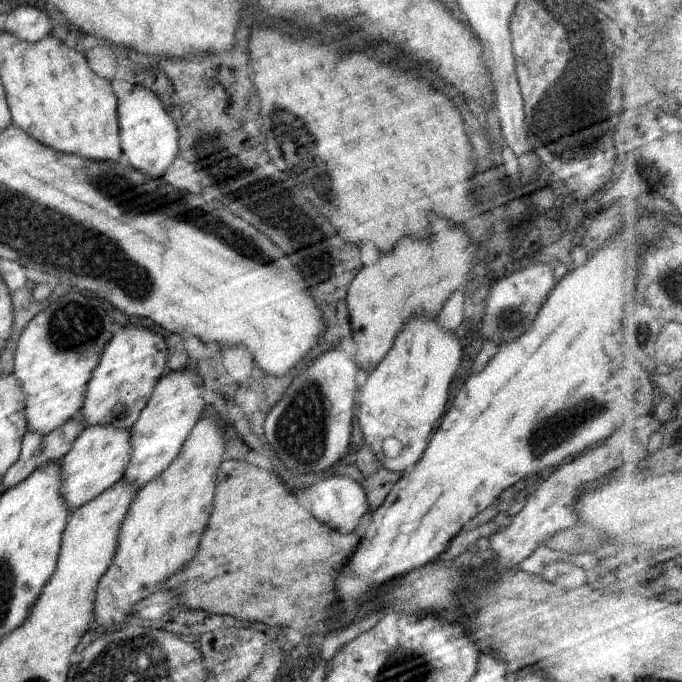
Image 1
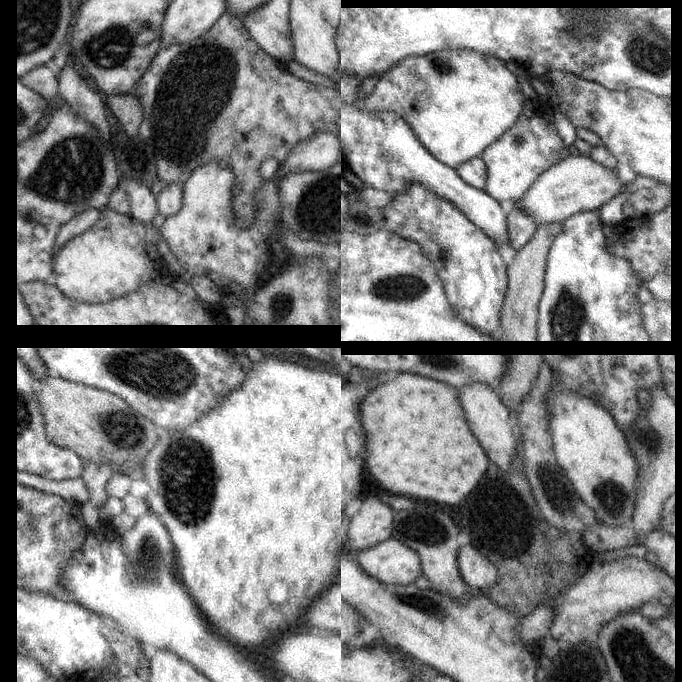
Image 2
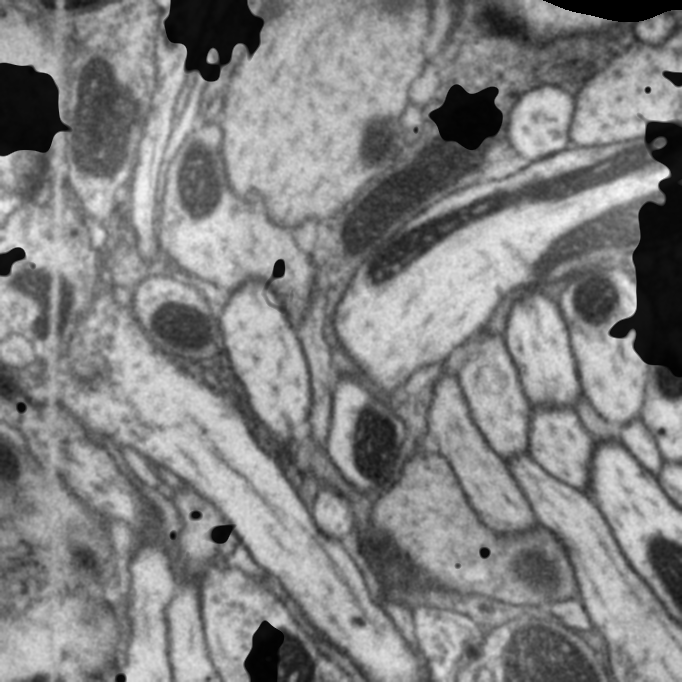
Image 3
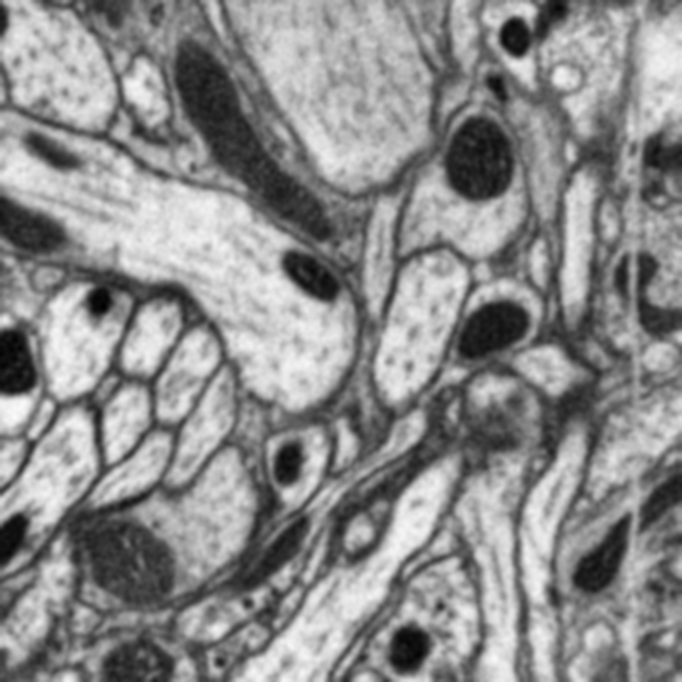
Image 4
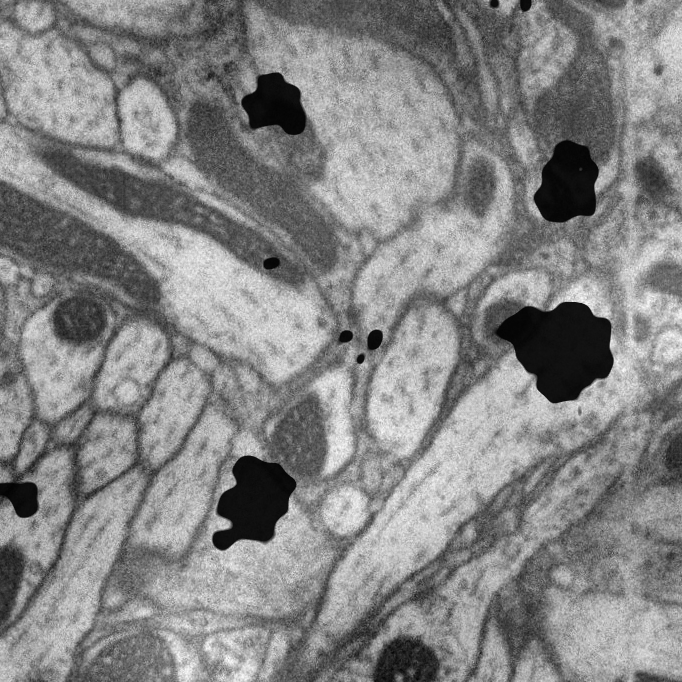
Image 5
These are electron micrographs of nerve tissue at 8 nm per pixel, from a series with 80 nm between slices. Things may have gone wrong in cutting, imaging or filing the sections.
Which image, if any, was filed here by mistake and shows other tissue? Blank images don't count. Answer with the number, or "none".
2

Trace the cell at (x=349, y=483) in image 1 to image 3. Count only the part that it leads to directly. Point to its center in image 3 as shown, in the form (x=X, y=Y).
(x=334, y=515)

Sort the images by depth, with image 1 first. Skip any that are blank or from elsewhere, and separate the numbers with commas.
1, 5, 3, 4

